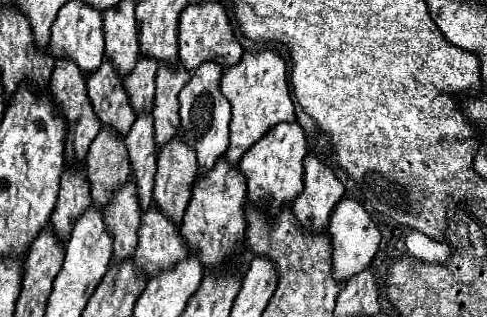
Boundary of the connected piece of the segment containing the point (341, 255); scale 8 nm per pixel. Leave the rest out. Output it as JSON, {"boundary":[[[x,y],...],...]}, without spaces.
{"boundary":[[[343,197],[331,217],[329,217],[329,227],[327,227],[329,235],[331,235],[331,241],[333,241],[333,275],[339,279],[339,281],[347,281],[351,275],[359,273],[359,269],[365,269],[371,259],[375,257],[377,249],[379,249],[379,243],[381,243],[381,233],[379,233],[379,227],[373,223],[371,215],[363,209],[361,203],[357,203],[355,199],[349,199],[349,197]]]}

